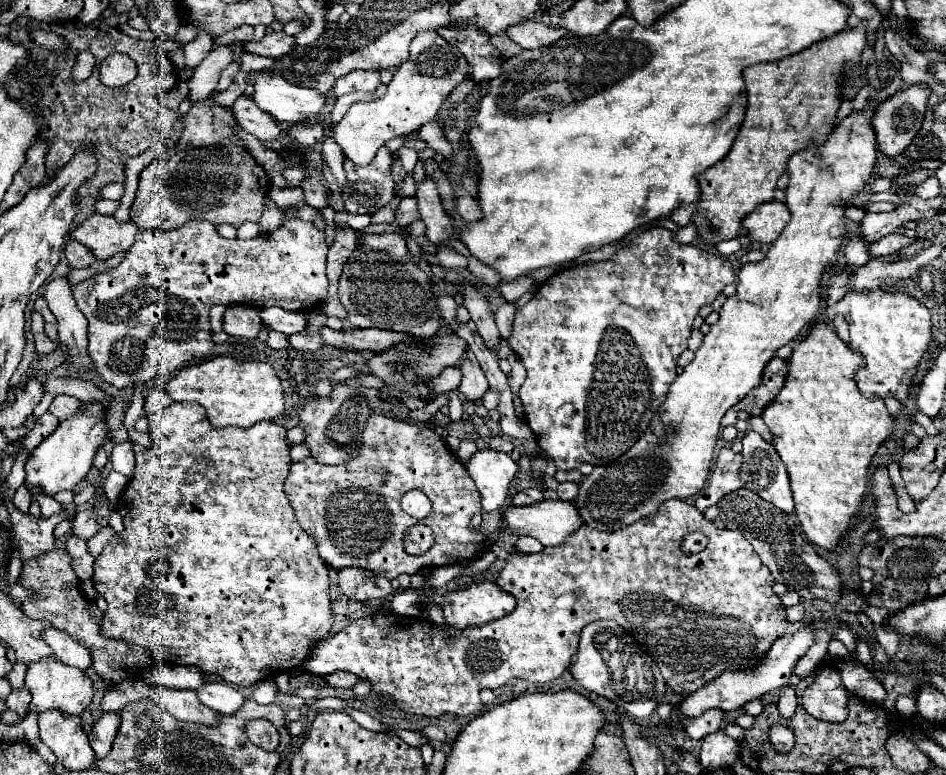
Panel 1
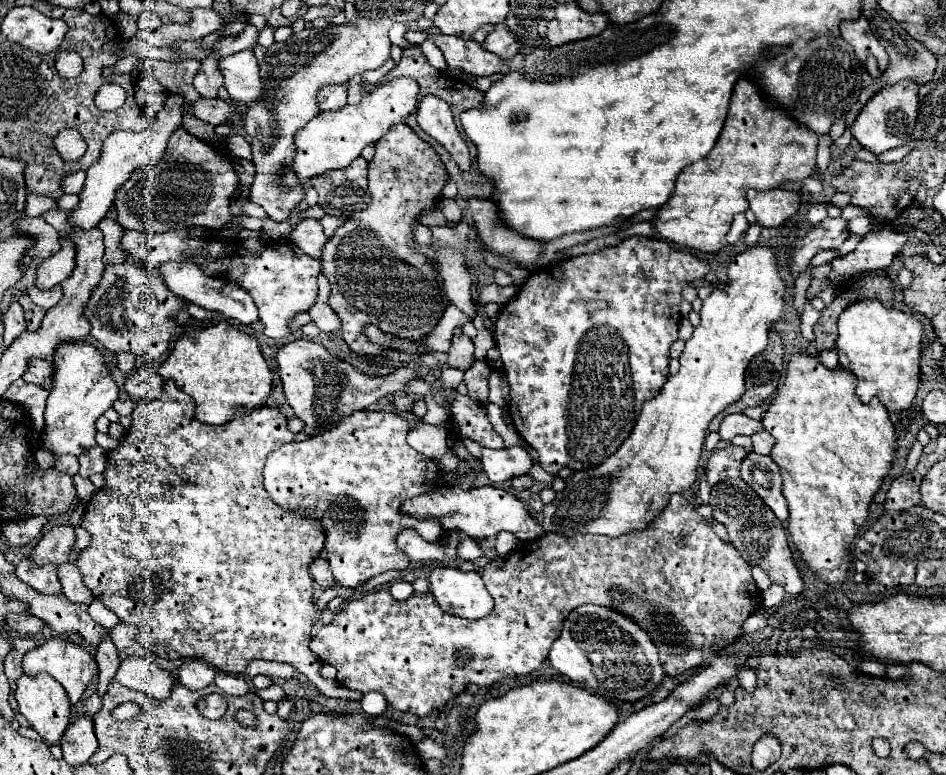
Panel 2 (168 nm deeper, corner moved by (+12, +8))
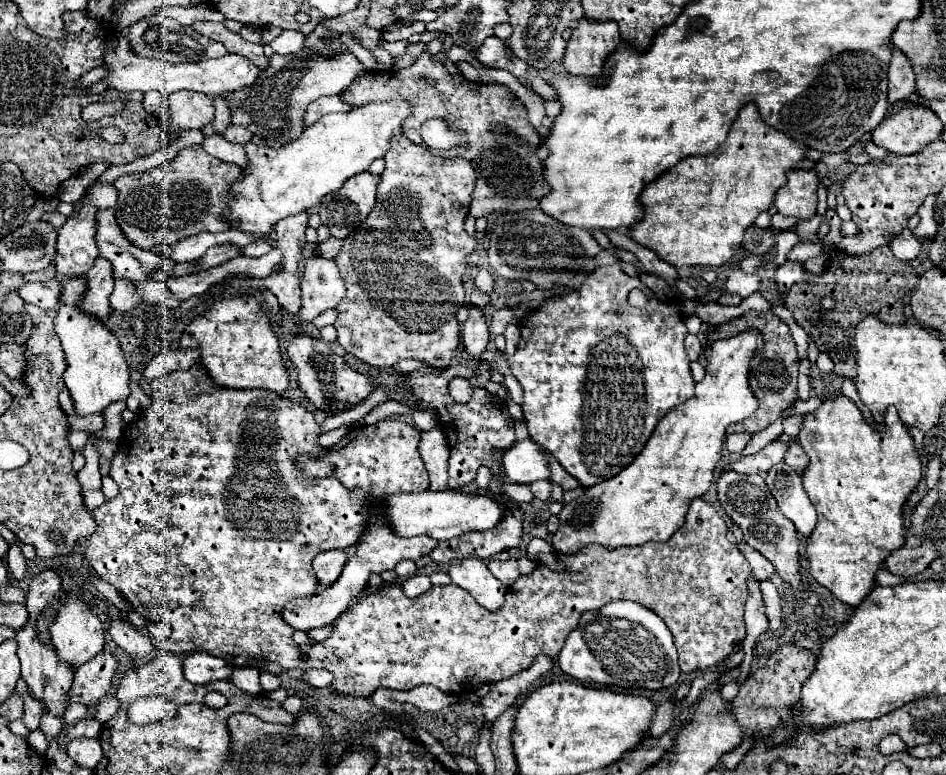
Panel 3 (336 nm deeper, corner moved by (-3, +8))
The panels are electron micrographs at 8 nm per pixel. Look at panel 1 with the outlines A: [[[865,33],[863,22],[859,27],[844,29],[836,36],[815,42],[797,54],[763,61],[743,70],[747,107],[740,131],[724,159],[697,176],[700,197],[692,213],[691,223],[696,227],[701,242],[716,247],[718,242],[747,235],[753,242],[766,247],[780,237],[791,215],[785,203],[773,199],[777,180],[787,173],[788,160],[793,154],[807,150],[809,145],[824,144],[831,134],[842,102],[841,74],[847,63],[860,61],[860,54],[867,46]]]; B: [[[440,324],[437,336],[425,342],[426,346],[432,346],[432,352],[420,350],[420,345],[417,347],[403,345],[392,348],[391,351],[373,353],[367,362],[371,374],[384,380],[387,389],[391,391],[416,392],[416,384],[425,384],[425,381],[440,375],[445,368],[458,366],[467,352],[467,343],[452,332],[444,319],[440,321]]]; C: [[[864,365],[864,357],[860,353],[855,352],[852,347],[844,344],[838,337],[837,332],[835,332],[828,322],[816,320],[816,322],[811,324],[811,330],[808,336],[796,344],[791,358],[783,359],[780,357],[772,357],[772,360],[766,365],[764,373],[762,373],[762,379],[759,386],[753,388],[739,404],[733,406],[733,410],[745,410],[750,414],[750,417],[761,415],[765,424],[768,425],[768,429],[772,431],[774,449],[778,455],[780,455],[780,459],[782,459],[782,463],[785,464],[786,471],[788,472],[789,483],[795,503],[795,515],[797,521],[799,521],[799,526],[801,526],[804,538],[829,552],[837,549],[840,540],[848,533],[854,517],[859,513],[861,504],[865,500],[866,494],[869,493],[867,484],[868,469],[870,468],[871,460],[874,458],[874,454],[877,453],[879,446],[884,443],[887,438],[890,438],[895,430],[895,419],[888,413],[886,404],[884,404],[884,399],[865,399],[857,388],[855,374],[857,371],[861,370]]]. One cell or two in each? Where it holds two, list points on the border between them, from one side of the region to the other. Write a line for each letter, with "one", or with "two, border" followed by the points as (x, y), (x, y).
A: two, border (772, 199), (761, 202), (742, 219), (743, 228), (747, 234)
B: one
C: two, border (788, 359), (787, 373), (779, 394), (764, 409), (761, 415)

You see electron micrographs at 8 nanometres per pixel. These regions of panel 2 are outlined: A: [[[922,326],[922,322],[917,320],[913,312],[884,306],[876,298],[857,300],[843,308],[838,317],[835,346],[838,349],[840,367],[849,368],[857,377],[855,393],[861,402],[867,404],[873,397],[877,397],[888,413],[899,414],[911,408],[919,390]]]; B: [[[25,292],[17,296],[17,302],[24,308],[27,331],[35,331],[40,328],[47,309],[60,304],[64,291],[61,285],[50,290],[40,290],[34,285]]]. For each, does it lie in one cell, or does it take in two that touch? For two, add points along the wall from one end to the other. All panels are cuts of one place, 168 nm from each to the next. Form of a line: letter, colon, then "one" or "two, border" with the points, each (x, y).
A: one
B: two, border (26, 292), (27, 296), (35, 304), (47, 308)

